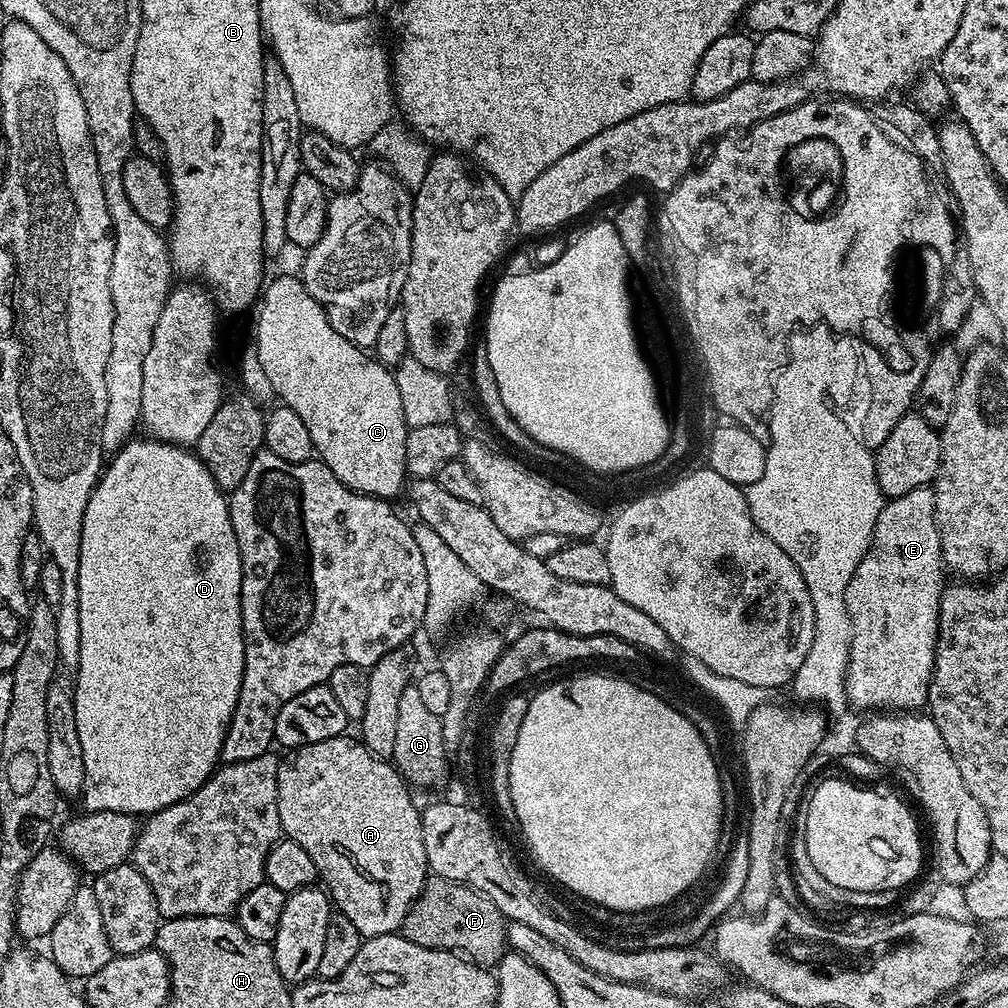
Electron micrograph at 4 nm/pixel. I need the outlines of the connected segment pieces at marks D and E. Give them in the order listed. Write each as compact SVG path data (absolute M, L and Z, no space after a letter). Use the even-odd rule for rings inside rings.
M133 438L111 457L110 463L101 471L99 480L86 503L85 517L82 518L81 532L81 560L78 562L78 620L81 622L81 656L80 664L74 670L76 676L76 688L72 692L74 702L74 718L78 722L78 742L82 742L82 763L86 766L86 782L82 793L84 808L89 812L125 812L128 816L151 814L160 812L166 806L174 806L182 802L186 797L194 795L206 781L217 771L221 763L220 751L226 738L226 730L230 726L230 718L234 714L234 706L238 702L238 694L242 686L242 674L244 673L244 623L240 613L240 587L242 586L242 562L238 550L238 538L234 534L232 519L228 513L229 497L214 482L210 470L201 462L195 451L175 444L163 444L161 440L151 438Z
M931 487L910 490L910 494L891 497L878 514L878 522L874 526L874 534L862 562L858 562L858 570L854 570L854 578L850 578L850 586L846 586L846 610L850 614L852 627L852 649L846 670L846 690L848 703L854 709L891 710L893 713L916 712L928 703L928 687L932 681L932 671L936 661L936 639L940 636L940 593L946 587L945 569L942 567L940 554L940 535L934 514L934 491Z

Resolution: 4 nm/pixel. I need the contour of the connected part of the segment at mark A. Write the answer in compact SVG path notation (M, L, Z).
M345 734L294 748L281 759L276 771L278 818L283 835L310 854L317 877L339 915L350 918L361 937L390 936L403 929L410 906L430 876L426 846L422 842L422 812L419 807L416 809L408 793L409 785L395 767L370 754L359 739L350 737Z

